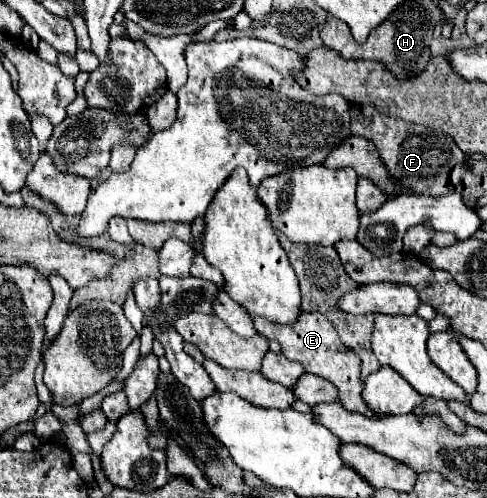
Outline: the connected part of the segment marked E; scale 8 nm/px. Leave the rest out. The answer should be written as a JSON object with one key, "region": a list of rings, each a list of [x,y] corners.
{"region":[[[302,313],[302,317],[292,327],[272,323],[272,321],[264,319],[264,317],[254,317],[254,325],[256,325],[256,329],[258,329],[260,335],[276,339],[282,345],[282,353],[286,355],[286,359],[298,361],[298,363],[306,365],[308,373],[318,375],[318,377],[330,381],[338,389],[338,399],[340,399],[340,403],[348,411],[358,411],[358,413],[368,415],[372,419],[390,417],[390,415],[378,415],[378,413],[370,411],[370,407],[364,405],[364,399],[362,399],[362,381],[360,381],[362,361],[358,359],[358,355],[354,355],[354,351],[350,351],[338,339],[338,333],[334,331],[332,323],[324,315],[320,315],[320,313]]]}

